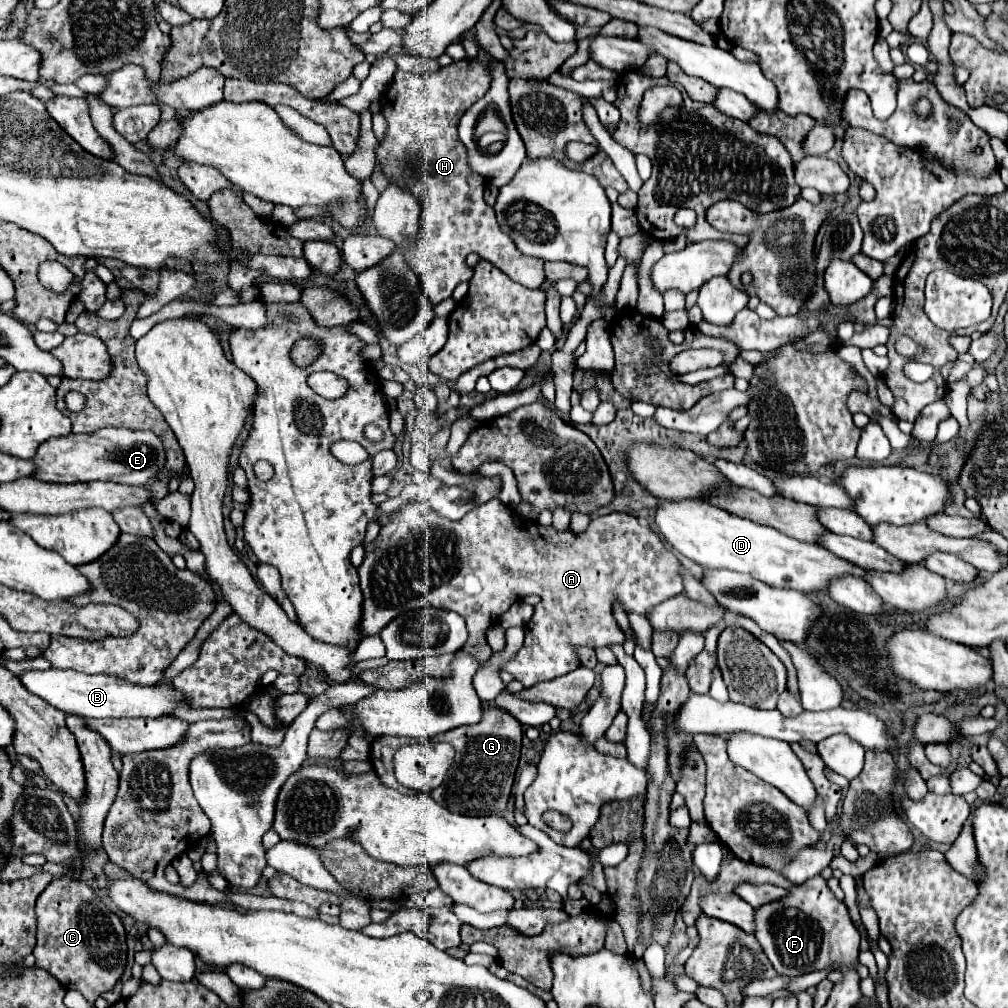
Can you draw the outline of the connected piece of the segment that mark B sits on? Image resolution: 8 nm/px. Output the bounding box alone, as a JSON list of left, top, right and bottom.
[20,670,184,718]

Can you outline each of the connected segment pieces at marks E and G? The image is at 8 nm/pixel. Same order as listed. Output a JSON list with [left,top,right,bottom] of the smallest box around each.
[[30,428,164,486],[432,708,522,816]]

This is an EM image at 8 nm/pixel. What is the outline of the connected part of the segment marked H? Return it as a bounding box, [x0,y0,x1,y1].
[376,50,546,306]

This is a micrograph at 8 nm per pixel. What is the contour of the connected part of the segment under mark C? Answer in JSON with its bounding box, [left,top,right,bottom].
[34,878,128,1006]

